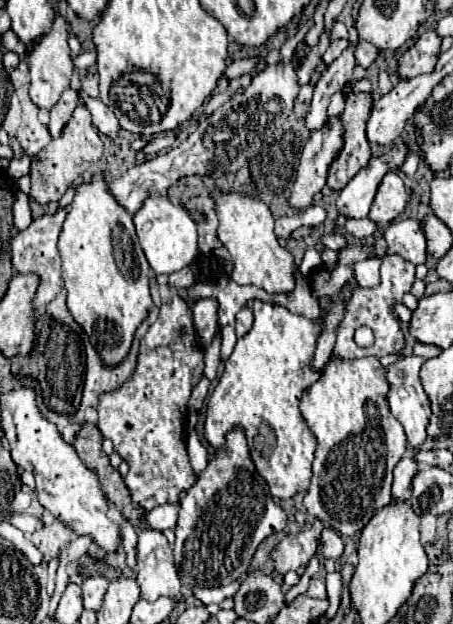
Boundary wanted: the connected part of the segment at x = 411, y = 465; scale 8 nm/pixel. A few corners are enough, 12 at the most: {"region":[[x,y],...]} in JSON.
{"region":[[403,457],[393,469],[393,501],[409,501],[417,463]]}

